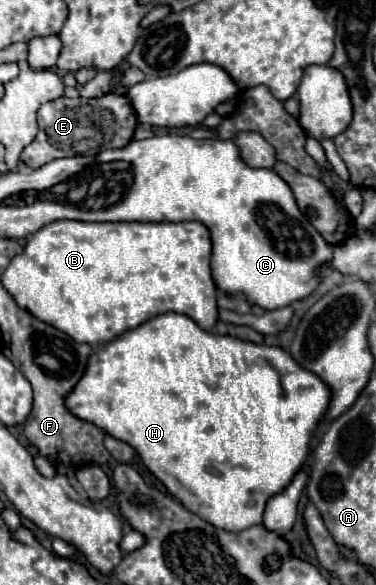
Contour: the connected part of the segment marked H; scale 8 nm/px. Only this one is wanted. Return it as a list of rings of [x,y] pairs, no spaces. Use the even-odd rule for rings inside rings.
[[[166,312],[156,318],[150,318],[148,322],[140,324],[134,330],[124,332],[122,336],[118,336],[116,340],[108,342],[98,352],[94,352],[94,356],[90,356],[86,376],[82,376],[82,380],[78,382],[78,388],[74,388],[74,392],[70,392],[70,396],[66,398],[66,406],[80,420],[90,420],[90,422],[98,424],[98,428],[106,430],[110,436],[128,442],[140,454],[144,466],[168,488],[168,492],[174,498],[178,498],[184,504],[186,510],[202,516],[206,522],[214,524],[216,528],[222,528],[228,532],[240,532],[240,530],[246,530],[246,528],[262,522],[266,502],[272,496],[280,494],[292,482],[296,472],[304,466],[316,426],[324,418],[324,414],[330,406],[330,388],[324,380],[320,380],[312,372],[306,372],[290,356],[290,352],[282,346],[244,342],[234,336],[218,336],[218,334],[202,330],[192,318],[188,318],[184,314]],[[250,500],[254,500],[256,504],[248,506]]]

